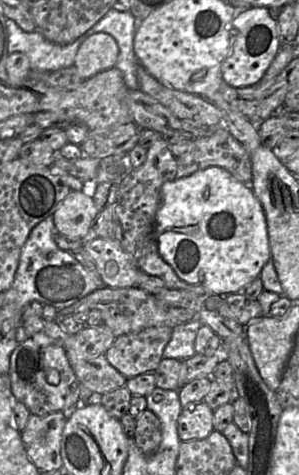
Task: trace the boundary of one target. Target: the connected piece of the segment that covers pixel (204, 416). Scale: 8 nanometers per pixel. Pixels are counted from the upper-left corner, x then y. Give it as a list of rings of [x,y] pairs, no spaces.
[[[204,402],[183,408],[178,434],[183,442],[204,439],[214,430],[214,411]]]

